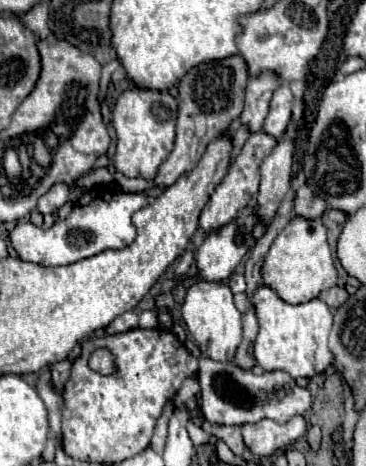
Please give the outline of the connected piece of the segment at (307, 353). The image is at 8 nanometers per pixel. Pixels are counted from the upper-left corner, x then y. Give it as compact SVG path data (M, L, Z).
M262 285L252 297L256 317L260 319L260 331L254 343L254 357L266 371L286 371L290 377L314 377L324 373L334 363L334 353L328 349L328 335L334 325L334 317L328 305L320 299L312 299L300 305L288 305L270 287Z

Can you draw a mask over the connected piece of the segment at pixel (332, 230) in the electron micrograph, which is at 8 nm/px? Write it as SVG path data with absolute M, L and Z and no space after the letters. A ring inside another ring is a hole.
M328 209L320 219L322 219L322 223L324 223L326 229L328 229L328 245L330 245L330 249L334 251L334 249L336 249L336 239L338 239L338 235L340 235L342 227L344 227L344 221L346 221L346 213L344 213L344 211Z

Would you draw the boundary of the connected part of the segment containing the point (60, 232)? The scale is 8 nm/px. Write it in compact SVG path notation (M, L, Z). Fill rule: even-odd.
M86 191L70 211L70 215L50 229L36 227L32 221L16 223L10 231L8 239L12 249L18 253L22 261L30 261L42 267L60 267L70 265L80 259L92 257L104 249L124 249L128 247L134 237L136 229L130 217L146 205L146 197L142 193L124 193L124 191Z

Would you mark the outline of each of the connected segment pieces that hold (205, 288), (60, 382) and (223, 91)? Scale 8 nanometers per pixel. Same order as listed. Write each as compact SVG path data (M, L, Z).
M198 277L186 291L180 311L186 321L188 331L196 339L204 357L210 357L216 361L232 361L234 359L236 347L242 339L242 321L240 321L240 311L234 305L232 291L230 291L228 283L206 281L206 279Z
M68 359L64 361L58 361L54 365L50 365L50 373L52 373L52 383L54 383L54 389L58 393L64 391L64 385L66 381L70 379L70 373L72 373L72 363Z
M232 55L220 61L208 61L190 69L178 87L178 121L176 141L168 159L160 165L154 185L168 187L182 173L194 169L206 145L214 141L244 109L244 89L248 81L248 67L242 55Z

